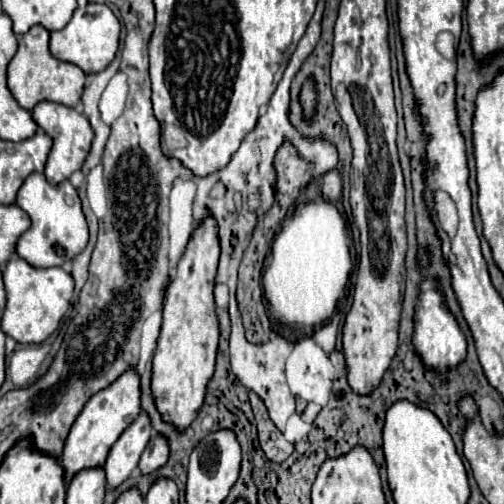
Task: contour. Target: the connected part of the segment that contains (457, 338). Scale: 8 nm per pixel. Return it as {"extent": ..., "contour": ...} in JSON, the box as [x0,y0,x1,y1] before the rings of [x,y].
{"extent":[413,279,467,371],"contour":[[[425,279],[421,283],[421,295],[415,309],[415,337],[413,345],[417,353],[421,355],[425,367],[445,371],[449,367],[455,367],[459,361],[467,355],[467,339],[463,331],[459,329],[455,317],[449,313],[449,309],[443,307],[443,293],[437,289],[435,279]]]}

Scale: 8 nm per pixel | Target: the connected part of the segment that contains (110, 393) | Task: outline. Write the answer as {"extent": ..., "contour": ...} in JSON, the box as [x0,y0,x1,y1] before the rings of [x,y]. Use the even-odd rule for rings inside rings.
{"extent":[61,367,141,483],"contour":[[[129,367],[115,383],[105,387],[103,391],[97,391],[83,407],[79,417],[75,419],[71,433],[67,437],[61,465],[65,467],[65,481],[69,483],[73,475],[87,467],[103,467],[107,459],[107,451],[111,445],[119,439],[119,435],[133,423],[133,419],[141,413],[141,377],[135,371],[135,367]]]}

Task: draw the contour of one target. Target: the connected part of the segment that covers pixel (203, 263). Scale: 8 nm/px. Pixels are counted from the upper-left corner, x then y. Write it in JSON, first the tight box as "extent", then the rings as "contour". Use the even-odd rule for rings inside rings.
{"extent":[151,215,219,429],"contour":[[[207,215],[193,231],[181,261],[177,275],[167,287],[163,305],[163,327],[153,357],[153,381],[151,389],[155,403],[165,421],[171,421],[177,429],[185,429],[197,415],[205,399],[207,383],[215,369],[215,353],[219,343],[219,319],[215,313],[213,285],[219,261],[219,235],[213,215]]]}

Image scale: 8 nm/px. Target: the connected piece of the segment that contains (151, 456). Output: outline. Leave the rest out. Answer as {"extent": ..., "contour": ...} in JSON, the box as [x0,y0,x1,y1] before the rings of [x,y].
{"extent":[139,433,169,475],"contour":[[[157,433],[145,447],[143,455],[141,455],[141,461],[139,461],[139,471],[143,475],[147,473],[153,473],[157,471],[159,467],[163,467],[167,463],[167,457],[169,457],[169,443],[167,443],[167,437]]]}

